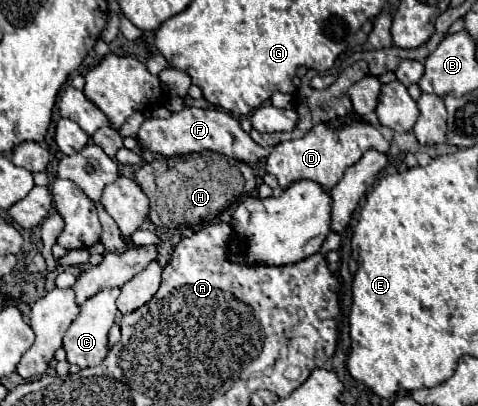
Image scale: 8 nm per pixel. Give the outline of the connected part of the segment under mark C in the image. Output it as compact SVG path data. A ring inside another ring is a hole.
M103 289L103 291L99 291L97 295L93 295L91 299L87 299L81 305L81 313L67 327L65 337L63 337L63 345L61 345L67 353L67 363L69 365L95 367L105 359L105 355L109 351L107 335L109 335L111 325L115 323L115 313L117 313L117 307L115 307L117 297L119 297L119 289Z

